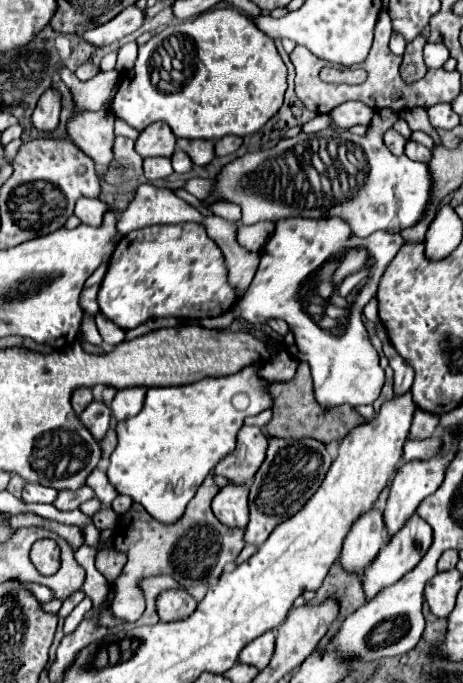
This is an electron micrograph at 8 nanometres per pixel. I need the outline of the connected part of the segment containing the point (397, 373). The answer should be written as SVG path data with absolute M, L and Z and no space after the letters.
M384 344L384 354L394 370L394 392L396 394L404 394L406 390L410 390L412 380L414 380L414 372L410 364L404 364L404 360L400 360L398 352L392 348L392 344Z

